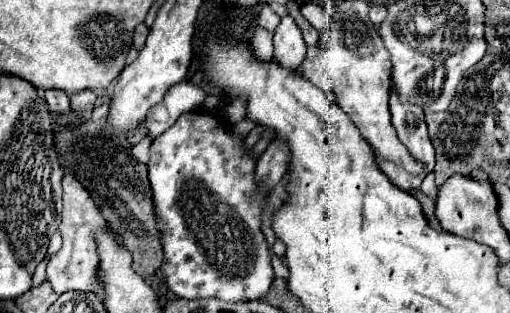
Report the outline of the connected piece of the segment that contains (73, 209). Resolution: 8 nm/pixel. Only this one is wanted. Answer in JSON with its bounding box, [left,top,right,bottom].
[47,173,107,295]

